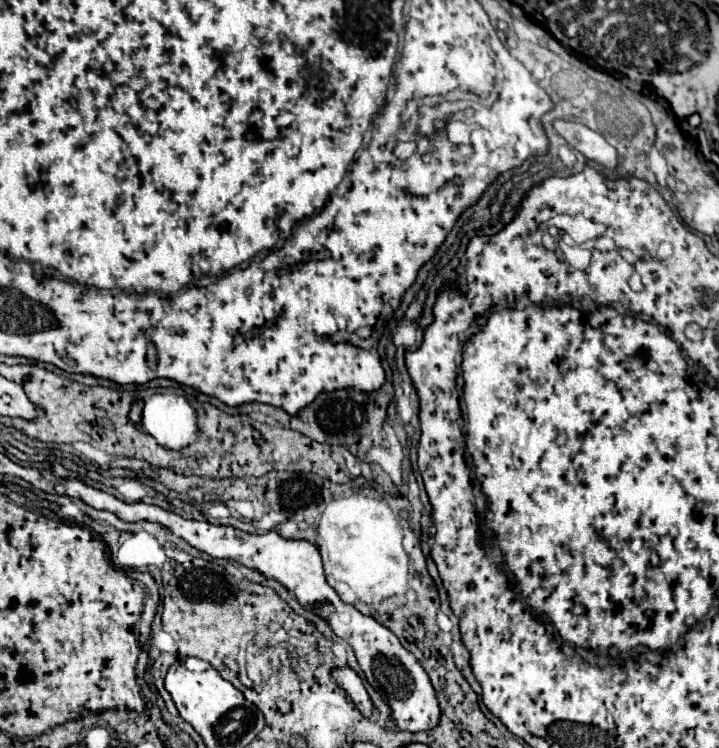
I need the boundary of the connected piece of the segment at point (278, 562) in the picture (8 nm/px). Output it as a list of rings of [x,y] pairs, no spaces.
[[[62,480],[62,496],[70,496],[76,500],[82,500],[84,504],[96,508],[96,510],[106,510],[116,514],[120,520],[126,522],[138,522],[138,520],[150,520],[158,522],[166,528],[170,528],[176,536],[184,538],[190,546],[206,552],[212,558],[228,558],[234,562],[240,562],[248,568],[260,570],[264,576],[278,580],[284,584],[296,600],[310,612],[322,616],[338,634],[342,640],[346,640],[366,676],[370,686],[384,696],[384,700],[390,704],[394,720],[400,730],[406,732],[424,732],[436,728],[440,722],[440,706],[438,706],[438,694],[430,682],[430,676],[424,672],[422,664],[400,644],[396,634],[392,634],[388,628],[378,624],[372,616],[364,616],[358,612],[354,606],[344,604],[340,596],[334,592],[332,586],[324,580],[324,570],[322,570],[322,560],[310,542],[304,540],[284,540],[278,536],[278,532],[266,532],[266,534],[248,534],[242,530],[236,530],[232,526],[214,526],[208,522],[196,522],[196,520],[184,520],[172,512],[166,512],[158,506],[148,506],[144,502],[122,502],[102,490],[90,488],[78,480]]]

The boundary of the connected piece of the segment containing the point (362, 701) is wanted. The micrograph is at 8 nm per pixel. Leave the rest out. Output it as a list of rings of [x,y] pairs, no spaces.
[[[336,668],[336,670],[332,670],[332,676],[350,694],[350,698],[356,704],[356,708],[360,710],[360,714],[364,718],[372,718],[372,714],[376,712],[376,706],[372,704],[360,676],[352,668]]]

